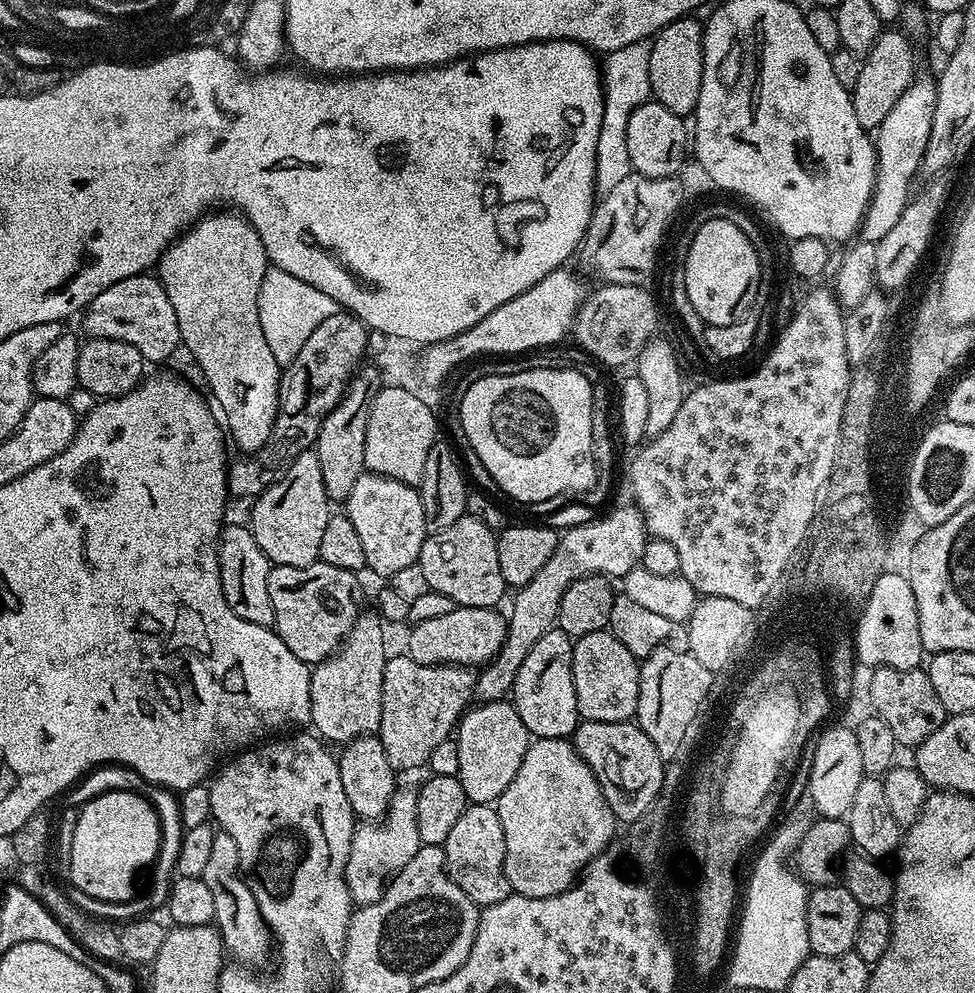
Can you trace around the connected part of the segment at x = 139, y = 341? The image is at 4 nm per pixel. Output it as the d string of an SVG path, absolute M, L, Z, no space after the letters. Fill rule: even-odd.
M141 274L122 278L94 298L90 307L83 313L84 328L89 337L97 340L117 340L134 346L144 356L145 361L160 364L175 354L181 347L178 330L178 314L166 298L166 290L159 279L152 274Z

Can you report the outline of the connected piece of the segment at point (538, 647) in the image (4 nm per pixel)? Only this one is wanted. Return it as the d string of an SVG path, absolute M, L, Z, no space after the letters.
M559 626L552 628L526 654L514 686L510 693L512 708L522 718L529 737L538 740L567 740L580 723L578 698L574 694L574 674L572 673L573 637L567 636Z

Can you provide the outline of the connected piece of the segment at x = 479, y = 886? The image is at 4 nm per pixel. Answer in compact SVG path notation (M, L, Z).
M469 803L468 809L450 829L450 838L442 845L452 880L478 906L502 902L510 894L508 879L504 873L506 838L502 822L491 804Z

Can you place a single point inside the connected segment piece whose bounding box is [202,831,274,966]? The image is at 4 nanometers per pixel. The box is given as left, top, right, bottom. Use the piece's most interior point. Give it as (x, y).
(236, 916)

